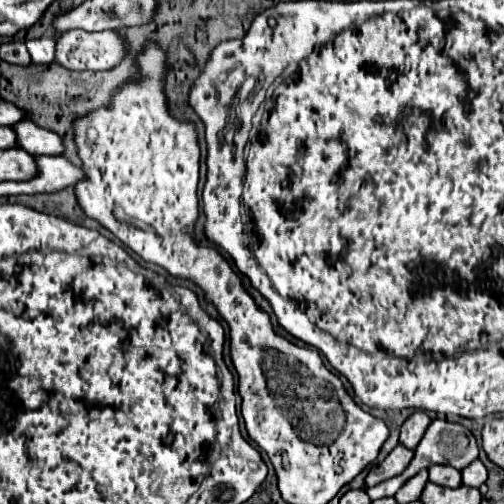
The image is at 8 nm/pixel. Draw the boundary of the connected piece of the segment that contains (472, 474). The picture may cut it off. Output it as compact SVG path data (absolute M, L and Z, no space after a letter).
M476 459L466 469L462 469L462 479L468 487L480 487L482 483L486 483L486 467L482 465L482 461Z

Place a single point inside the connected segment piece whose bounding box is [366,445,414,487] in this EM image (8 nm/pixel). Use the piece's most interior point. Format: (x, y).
(399, 459)

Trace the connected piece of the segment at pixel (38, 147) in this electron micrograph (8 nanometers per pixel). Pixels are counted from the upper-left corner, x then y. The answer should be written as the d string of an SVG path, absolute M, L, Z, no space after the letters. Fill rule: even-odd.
M20 121L14 125L14 131L18 133L18 143L22 149L26 149L32 157L40 155L62 155L64 143L58 133L48 131L44 127L38 127L32 121Z

